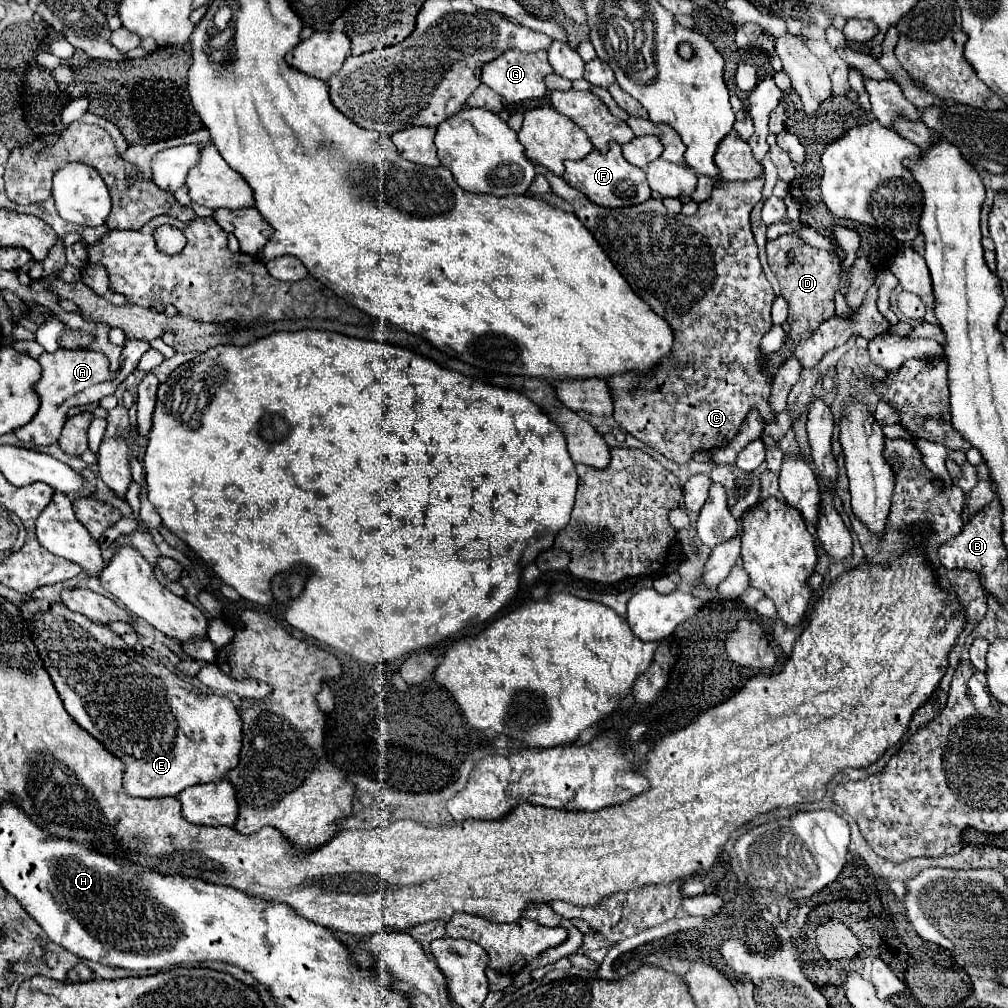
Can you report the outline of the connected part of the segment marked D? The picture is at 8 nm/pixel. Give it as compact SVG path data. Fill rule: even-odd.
M779 235L773 241L767 241L767 257L771 271L777 275L781 285L781 295L789 305L787 323L791 325L791 331L783 343L783 347L771 355L765 355L765 369L769 377L777 373L777 369L791 357L791 349L809 335L815 333L819 323L833 317L833 299L835 293L841 291L841 275L843 275L843 263L837 255L831 255L823 249L807 245L799 235Z

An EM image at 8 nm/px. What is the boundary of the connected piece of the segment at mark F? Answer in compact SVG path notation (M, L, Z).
M615 141L609 143L607 153L599 153L593 149L587 157L583 157L579 161L565 161L563 179L571 187L581 191L591 203L601 205L601 207L609 207L609 209L637 205L637 203L643 203L651 197L651 189L647 185L645 171L631 165L629 161L625 161L625 157L621 155L621 145Z

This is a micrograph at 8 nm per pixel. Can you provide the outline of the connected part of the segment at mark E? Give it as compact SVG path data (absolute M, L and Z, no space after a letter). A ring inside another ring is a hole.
M31 599L19 605L19 613L65 711L79 727L125 763L125 793L133 797L175 797L191 785L219 781L225 777L225 771L235 767L241 751L241 717L227 697L205 695L193 685L183 683L183 679L173 675L165 665L127 647L121 635L113 633L107 625L73 613L63 607L63 603Z

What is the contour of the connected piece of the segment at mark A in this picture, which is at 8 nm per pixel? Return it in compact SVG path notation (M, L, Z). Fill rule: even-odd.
M125 339L123 353L121 353L120 358L120 367L117 371L109 369L107 357L103 353L89 351L89 349L83 349L83 351L57 349L55 353L39 355L43 375L41 375L41 381L35 385L35 391L41 397L41 407L39 407L35 419L31 419L31 423L27 423L27 427L19 427L19 431L15 431L15 435L25 443L35 443L35 445L53 445L53 443L57 443L57 439L61 435L61 429L63 429L63 423L65 423L67 411L71 407L75 407L75 405L97 403L101 397L113 395L117 385L123 381L123 375L127 377L129 373L133 373L139 359L149 349L151 349L149 341ZM71 397L73 397L73 403L67 403L67 399L71 399Z

